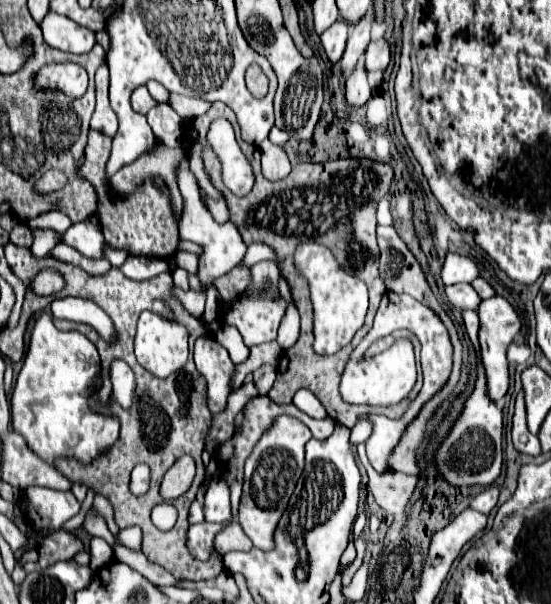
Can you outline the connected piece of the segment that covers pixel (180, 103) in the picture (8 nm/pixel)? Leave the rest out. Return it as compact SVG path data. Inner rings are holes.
M171 95L171 107L183 117L183 119L197 119L201 115L205 115L211 107L211 103L195 99L195 97L177 97Z

